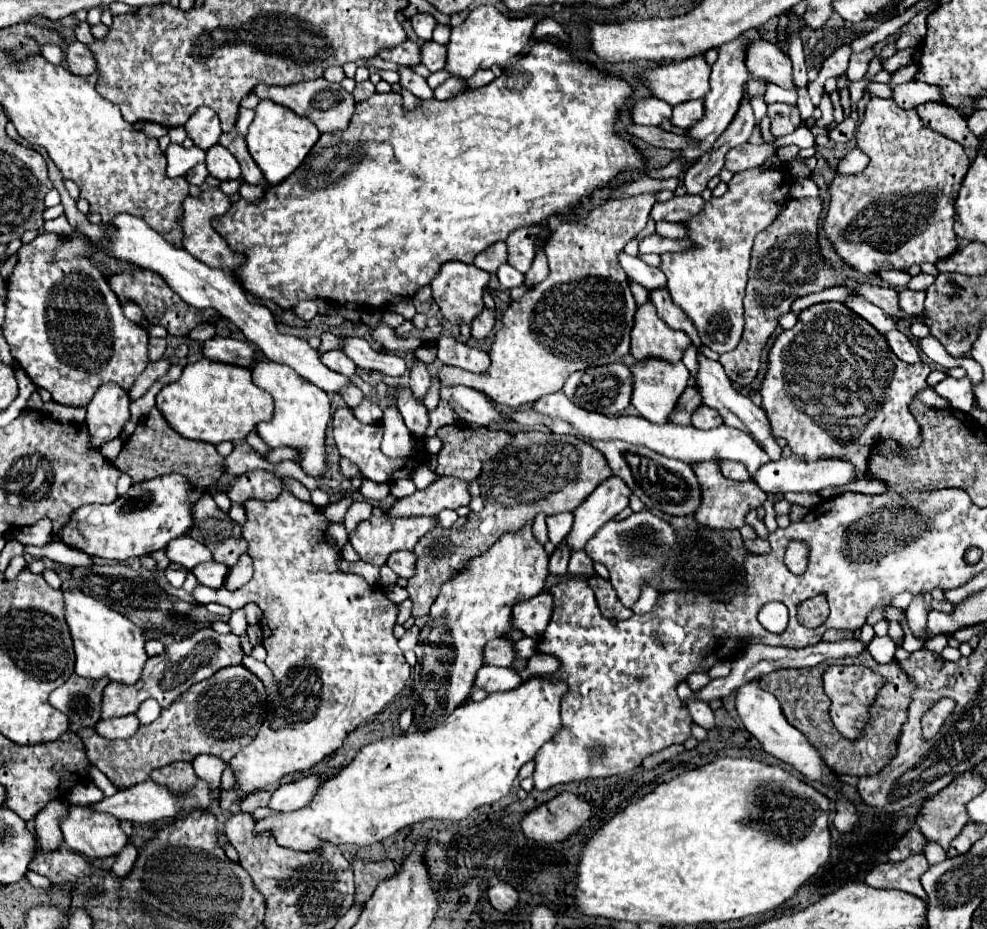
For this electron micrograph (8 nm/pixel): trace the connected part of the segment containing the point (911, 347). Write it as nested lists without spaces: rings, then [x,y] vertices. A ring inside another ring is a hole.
[[[893,329],[885,333],[885,341],[889,345],[889,349],[905,363],[919,363],[919,349],[915,343],[911,343],[909,337],[905,337],[901,331]]]

